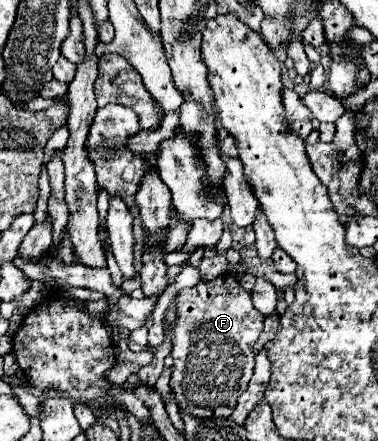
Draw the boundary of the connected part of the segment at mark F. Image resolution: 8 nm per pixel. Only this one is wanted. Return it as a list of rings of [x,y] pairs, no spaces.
[[[218,276],[210,282],[198,282],[194,288],[184,288],[178,296],[178,320],[172,326],[174,340],[172,340],[172,356],[174,356],[174,370],[170,378],[170,388],[174,398],[178,400],[180,410],[188,412],[194,418],[228,418],[240,392],[248,386],[254,368],[254,354],[252,344],[258,340],[264,324],[264,316],[252,308],[252,298],[246,290],[240,288],[236,278]]]

